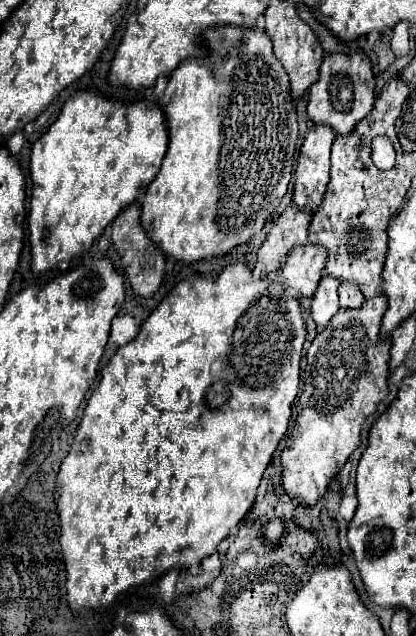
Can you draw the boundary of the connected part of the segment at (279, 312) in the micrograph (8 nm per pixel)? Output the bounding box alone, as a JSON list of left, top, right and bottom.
[55,261,305,613]

